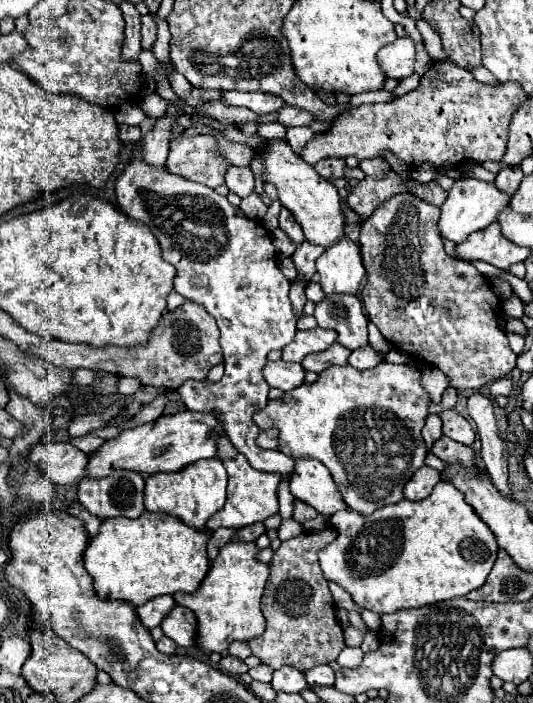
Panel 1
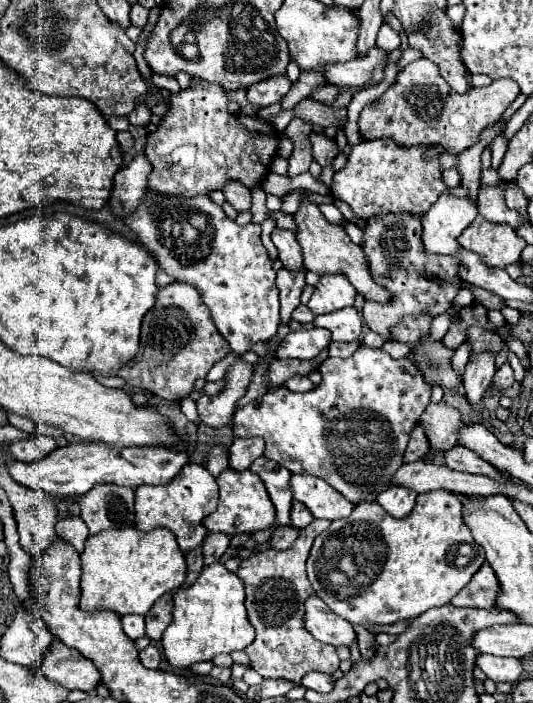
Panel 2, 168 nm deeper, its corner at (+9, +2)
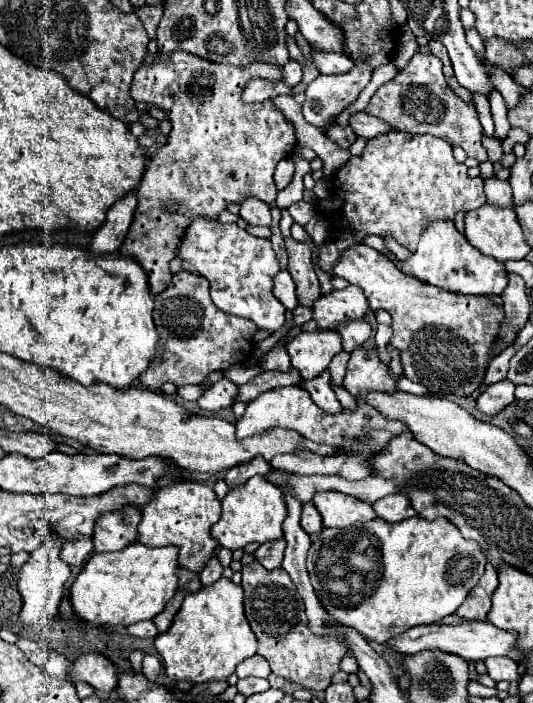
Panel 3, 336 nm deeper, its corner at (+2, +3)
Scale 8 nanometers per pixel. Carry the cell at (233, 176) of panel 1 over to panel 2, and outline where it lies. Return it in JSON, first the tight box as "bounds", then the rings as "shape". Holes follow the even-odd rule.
{"bounds":[223,183,251,213],"shape":[[[227,183],[223,187],[223,193],[225,193],[225,199],[233,205],[233,209],[237,213],[243,213],[243,211],[251,209],[251,191],[245,185],[241,185],[241,183]]]}

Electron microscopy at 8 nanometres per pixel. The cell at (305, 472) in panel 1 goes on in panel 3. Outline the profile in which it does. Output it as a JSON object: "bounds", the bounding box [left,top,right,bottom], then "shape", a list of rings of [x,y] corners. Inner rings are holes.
{"bounds":[312,490,376,528],"shape":[[[334,490],[314,494],[312,504],[320,512],[326,528],[328,526],[346,528],[356,522],[368,522],[370,518],[376,516],[370,504],[366,504],[354,496],[348,496],[344,492],[334,492]]]}

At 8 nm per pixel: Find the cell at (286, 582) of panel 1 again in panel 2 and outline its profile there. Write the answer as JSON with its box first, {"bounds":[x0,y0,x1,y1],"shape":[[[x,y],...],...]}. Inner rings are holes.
{"bounds":[235,519,339,685],"shape":[[[315,519],[309,527],[299,531],[293,547],[285,551],[267,549],[255,553],[239,563],[235,571],[245,585],[245,607],[249,623],[255,627],[255,641],[245,649],[251,659],[251,667],[267,679],[287,679],[295,685],[301,683],[303,675],[309,671],[335,673],[339,669],[339,657],[335,647],[317,641],[303,627],[303,601],[313,593],[311,583],[305,575],[305,561],[311,545],[319,533],[323,533],[331,523],[327,519]]]}

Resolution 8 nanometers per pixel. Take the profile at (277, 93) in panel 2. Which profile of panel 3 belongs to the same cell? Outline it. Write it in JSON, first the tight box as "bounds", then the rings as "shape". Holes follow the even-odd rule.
{"bounds":[282,60,302,86],"shape":[[[290,60],[284,68],[282,68],[282,82],[288,86],[296,86],[302,80],[302,66],[294,60]]]}

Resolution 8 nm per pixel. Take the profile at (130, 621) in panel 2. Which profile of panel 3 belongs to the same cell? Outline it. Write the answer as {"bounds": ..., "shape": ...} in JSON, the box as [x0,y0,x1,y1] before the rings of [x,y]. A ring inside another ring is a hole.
{"bounds":[126,620,158,638],"shape":[[[142,620],[142,622],[130,624],[126,630],[128,630],[128,634],[140,636],[140,638],[154,638],[158,634],[158,630],[156,630],[156,626],[154,626],[152,620]]]}

